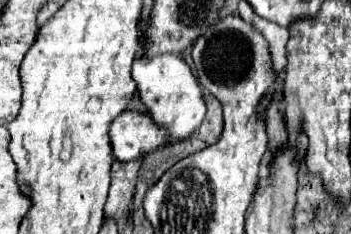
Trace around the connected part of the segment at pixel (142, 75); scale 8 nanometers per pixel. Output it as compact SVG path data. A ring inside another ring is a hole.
M157 56L157 58L143 58L135 60L133 64L133 78L137 82L137 90L141 100L145 102L149 114L157 124L165 124L169 128L169 138L183 140L189 138L189 134L203 122L203 116L207 112L203 92L199 86L197 76L191 72L191 68L185 64L181 56Z

